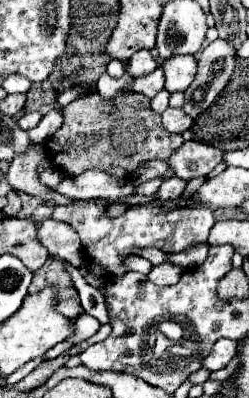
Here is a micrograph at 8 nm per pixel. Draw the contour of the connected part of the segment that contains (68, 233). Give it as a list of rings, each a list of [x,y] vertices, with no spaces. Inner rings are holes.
[[[53,218],[37,222],[37,238],[51,256],[61,256],[69,264],[77,268],[81,266],[83,262],[81,240],[71,224],[57,222]]]

